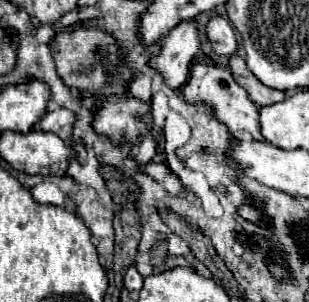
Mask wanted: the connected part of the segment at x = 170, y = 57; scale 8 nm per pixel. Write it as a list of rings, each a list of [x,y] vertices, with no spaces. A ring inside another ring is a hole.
[[[194,19],[180,21],[168,37],[162,39],[162,53],[152,59],[152,67],[156,67],[170,89],[178,91],[190,75],[190,67],[194,59],[202,55],[198,25]]]

